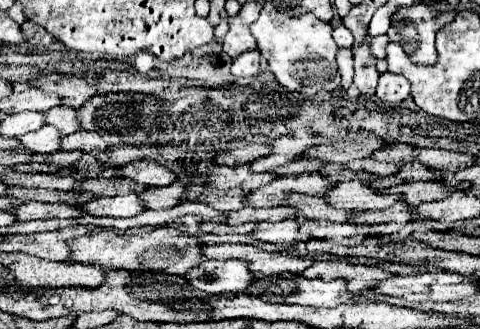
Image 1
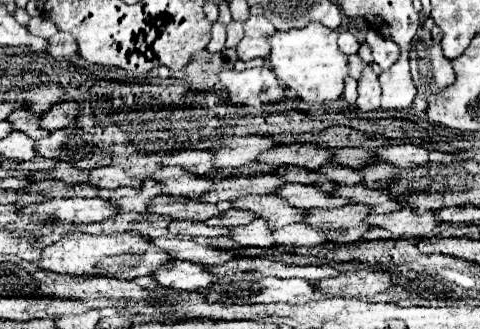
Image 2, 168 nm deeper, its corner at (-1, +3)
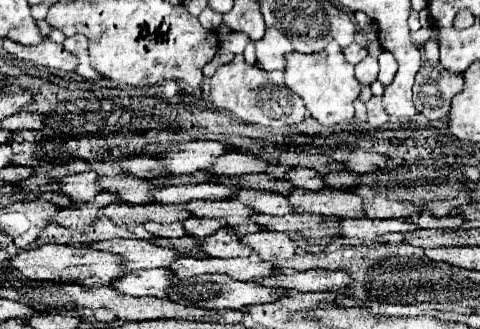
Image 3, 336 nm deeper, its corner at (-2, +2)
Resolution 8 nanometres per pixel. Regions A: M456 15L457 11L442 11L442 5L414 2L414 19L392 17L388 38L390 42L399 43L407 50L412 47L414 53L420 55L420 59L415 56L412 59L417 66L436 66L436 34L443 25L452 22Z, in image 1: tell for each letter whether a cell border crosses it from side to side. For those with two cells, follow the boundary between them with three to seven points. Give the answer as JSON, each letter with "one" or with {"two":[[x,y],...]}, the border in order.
{"A":"one"}

